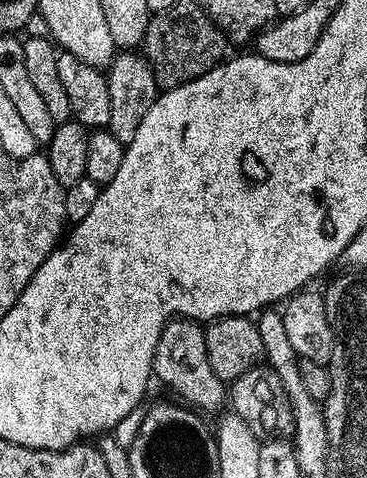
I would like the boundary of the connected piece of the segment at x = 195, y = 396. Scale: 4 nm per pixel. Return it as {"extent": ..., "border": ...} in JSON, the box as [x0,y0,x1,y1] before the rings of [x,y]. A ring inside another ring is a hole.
{"extent":[153,318,228,413],"border":[[[175,318],[164,326],[160,342],[156,342],[153,375],[157,383],[159,380],[160,383],[167,384],[176,395],[183,396],[178,398],[203,413],[214,412],[222,403],[227,403],[228,388],[212,370],[206,349],[205,331],[201,323]]]}

